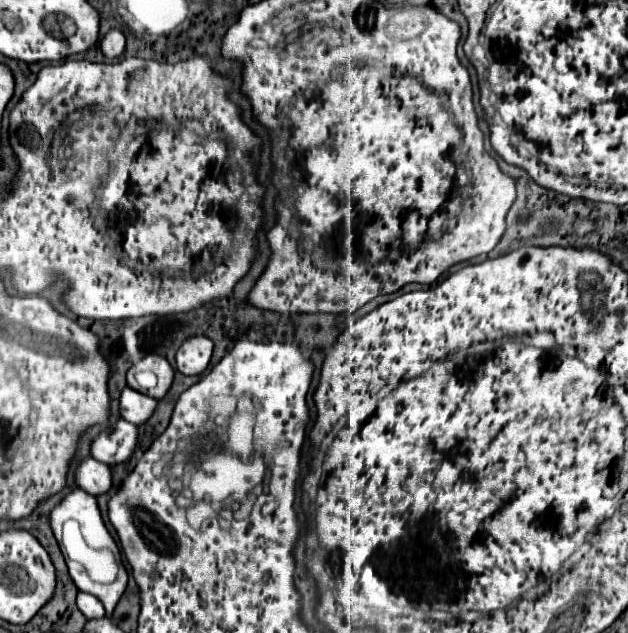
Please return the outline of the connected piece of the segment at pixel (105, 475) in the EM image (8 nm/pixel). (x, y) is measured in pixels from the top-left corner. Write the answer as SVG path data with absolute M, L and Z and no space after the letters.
M86 456L82 464L76 468L76 484L92 496L108 492L112 484L110 468L104 462L98 462L92 456Z

